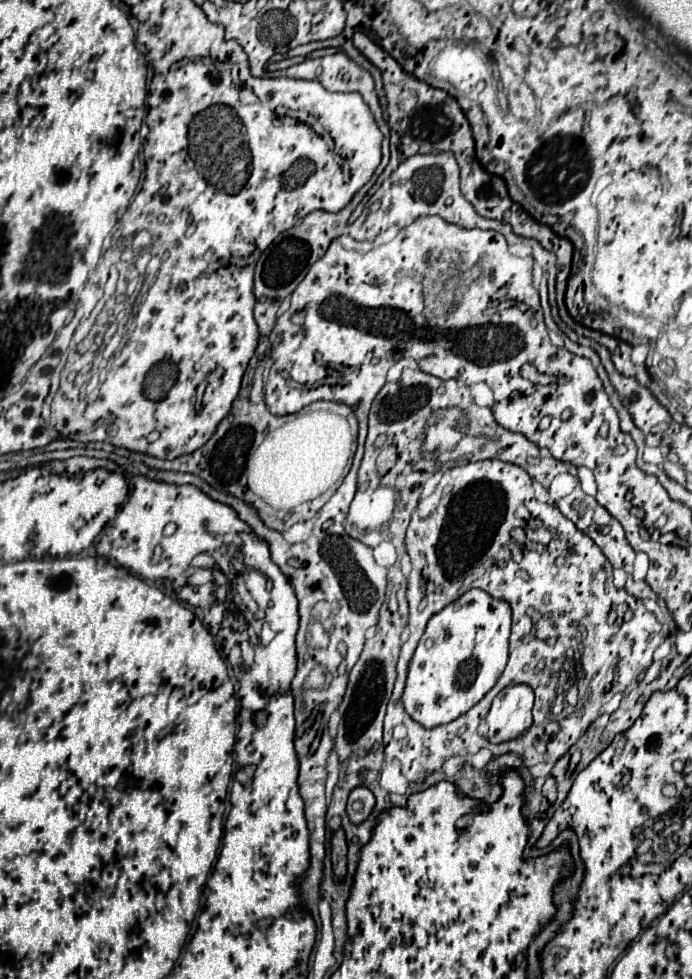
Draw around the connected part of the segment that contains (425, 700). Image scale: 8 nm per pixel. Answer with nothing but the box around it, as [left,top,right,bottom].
[402,590,510,728]

